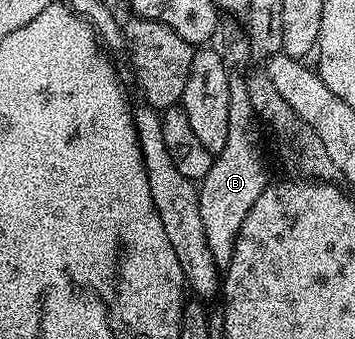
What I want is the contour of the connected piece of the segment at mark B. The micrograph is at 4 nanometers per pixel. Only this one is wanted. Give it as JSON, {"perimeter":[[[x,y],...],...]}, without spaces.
{"perimeter":[[[234,22],[219,23],[210,41],[211,47],[223,60],[226,67],[230,91],[229,133],[222,151],[213,157],[213,164],[198,184],[199,209],[206,240],[215,264],[222,270],[232,261],[237,235],[245,221],[250,207],[267,188],[270,177],[266,172],[262,144],[260,142],[260,122],[256,116],[246,88],[246,71],[251,67],[252,47],[245,29]]]}

